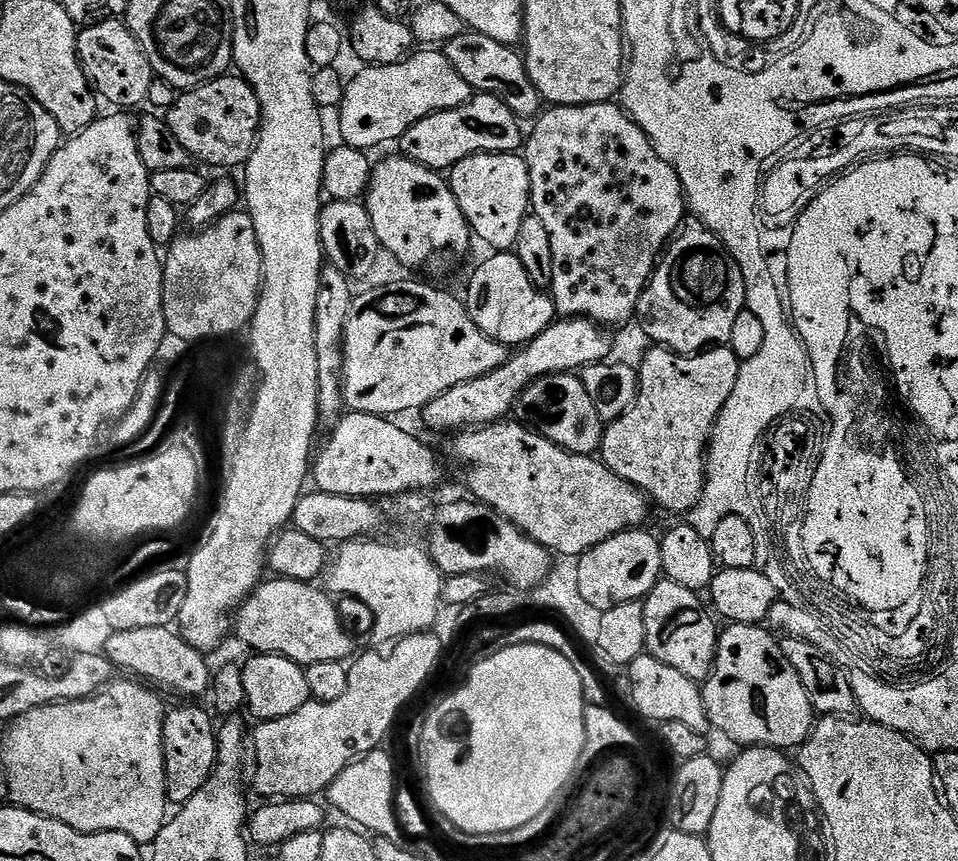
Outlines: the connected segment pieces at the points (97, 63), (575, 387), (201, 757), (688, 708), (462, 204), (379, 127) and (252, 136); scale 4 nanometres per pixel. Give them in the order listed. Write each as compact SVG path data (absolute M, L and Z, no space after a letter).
M116 18L104 19L108 20L102 21L101 24L92 22L79 29L76 55L80 58L80 65L84 67L88 83L103 99L105 96L110 103L117 104L120 107L117 109L132 110L128 108L136 108L147 101L154 73L144 49L134 38L127 23Z
M559 372L534 381L516 400L514 416L517 421L527 422L559 448L579 456L599 453L600 443L604 440L605 421L601 420L590 394L586 394L586 386L576 374Z
M207 707L176 708L167 713L162 730L162 746L166 762L166 782L168 783L168 803L183 806L206 786L216 768L216 733L217 725L212 725L214 716Z
M647 654L627 665L626 672L628 684L632 687L632 704L646 719L655 722L683 722L685 726L690 726L690 730L703 733L709 731L704 693L697 681L686 678L686 674L674 670L674 666L666 666L666 662L658 662L658 658Z
M479 152L473 156L467 156L450 170L450 183L454 198L458 198L458 206L466 218L471 235L475 239L477 236L482 243L489 244L492 250L515 249L518 229L530 214L532 203L528 163L523 155L514 152Z
M420 50L410 55L401 64L374 64L361 67L360 73L353 80L349 79L344 86L344 97L338 109L340 115L340 140L351 148L373 150L379 144L399 141L400 137L410 130L422 118L440 112L443 108L457 108L472 99L474 93L466 78L454 70L451 62L440 50Z
M225 74L208 84L199 84L197 88L181 91L176 97L174 106L166 113L168 129L182 142L193 161L209 164L212 168L236 168L247 164L250 154L256 149L256 141L260 135L260 103L258 94L248 81L239 74Z

